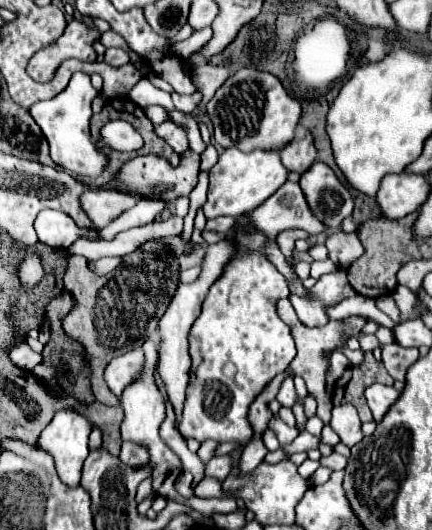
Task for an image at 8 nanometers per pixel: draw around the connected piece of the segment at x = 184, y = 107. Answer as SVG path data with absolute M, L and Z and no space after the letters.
M172 93L172 99L174 99L174 105L178 111L182 113L190 113L198 103L200 103L200 93L190 93L190 95L180 95L180 93Z

